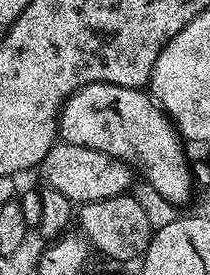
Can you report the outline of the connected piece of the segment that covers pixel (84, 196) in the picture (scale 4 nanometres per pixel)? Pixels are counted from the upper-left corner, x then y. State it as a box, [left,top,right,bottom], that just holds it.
[39,141,135,206]

